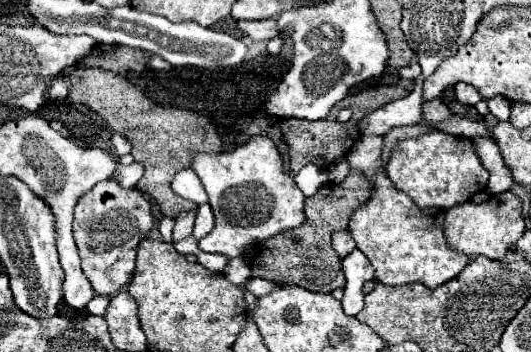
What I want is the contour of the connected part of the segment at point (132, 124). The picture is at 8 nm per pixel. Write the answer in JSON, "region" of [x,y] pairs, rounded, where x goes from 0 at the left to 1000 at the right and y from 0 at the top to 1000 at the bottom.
{"region":[[[137,188],[137,205],[126,216],[130,227],[130,267],[126,290],[149,290],[168,301],[175,318],[183,318],[209,369],[235,381],[247,409],[247,443],[258,460],[273,466],[273,494],[258,517],[258,534],[269,551],[281,551],[296,568],[303,585],[303,602],[318,619],[333,619],[345,597],[367,597],[363,574],[352,574],[348,563],[337,563],[326,551],[318,517],[333,483],[356,477],[360,449],[375,432],[416,432],[416,392],[401,352],[382,330],[367,324],[360,313],[345,307],[311,307],[288,295],[262,250],[254,250],[239,222],[228,222],[205,199],[194,193],[145,193]]]}

